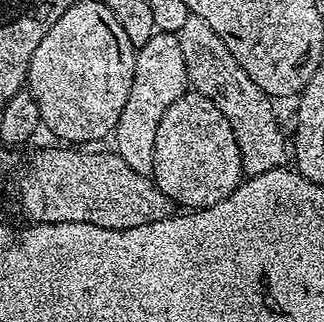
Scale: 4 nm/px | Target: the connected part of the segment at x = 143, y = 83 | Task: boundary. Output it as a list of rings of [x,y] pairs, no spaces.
[[[156,32],[145,47],[135,54],[135,74],[133,87],[129,91],[129,99],[121,111],[121,119],[115,124],[113,134],[114,152],[119,154],[133,171],[151,177],[153,171],[153,151],[157,139],[157,127],[161,123],[161,115],[169,111],[176,99],[188,92],[189,82],[185,71],[185,55],[181,55],[181,43],[174,33]]]

